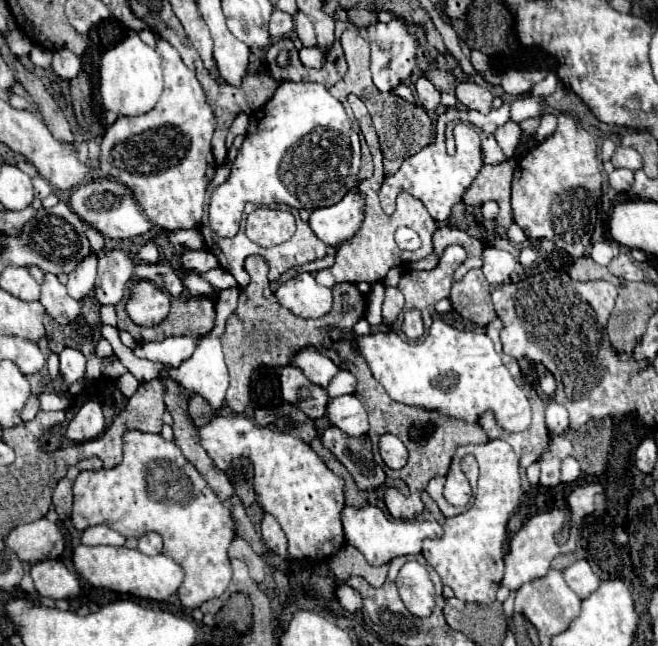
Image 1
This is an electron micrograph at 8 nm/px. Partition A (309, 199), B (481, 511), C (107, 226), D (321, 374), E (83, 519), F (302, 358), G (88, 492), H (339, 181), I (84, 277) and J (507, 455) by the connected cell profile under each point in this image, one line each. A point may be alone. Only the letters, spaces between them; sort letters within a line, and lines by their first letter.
A H
B J
C
D F
E G
I

